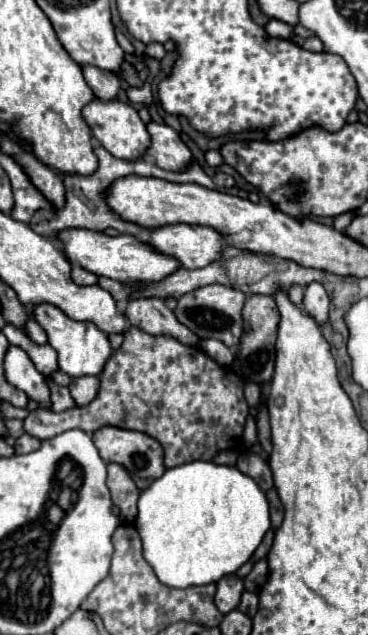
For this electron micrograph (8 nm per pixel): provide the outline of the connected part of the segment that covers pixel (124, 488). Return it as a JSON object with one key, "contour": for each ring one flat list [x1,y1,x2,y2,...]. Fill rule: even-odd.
{"contour":[[117,463,107,465,107,487,111,491,111,501,121,511,121,519,131,523,137,517,139,489,135,487,133,479,121,465,117,465]]}

